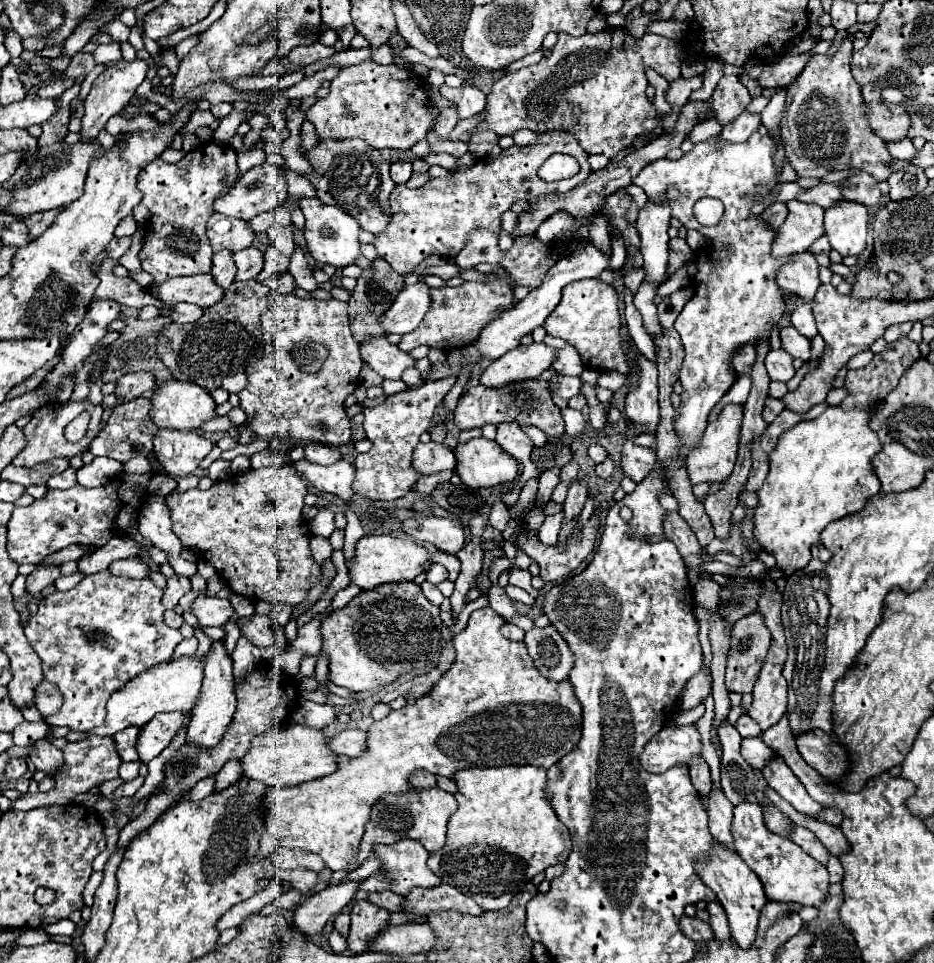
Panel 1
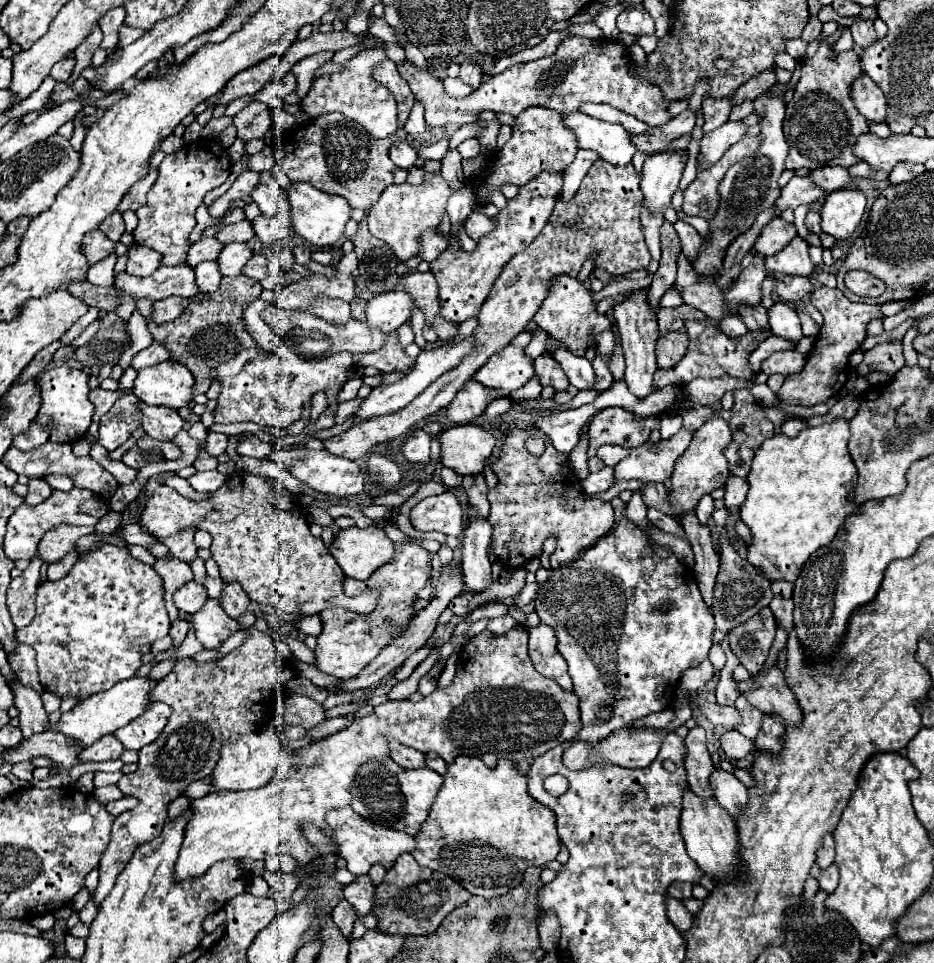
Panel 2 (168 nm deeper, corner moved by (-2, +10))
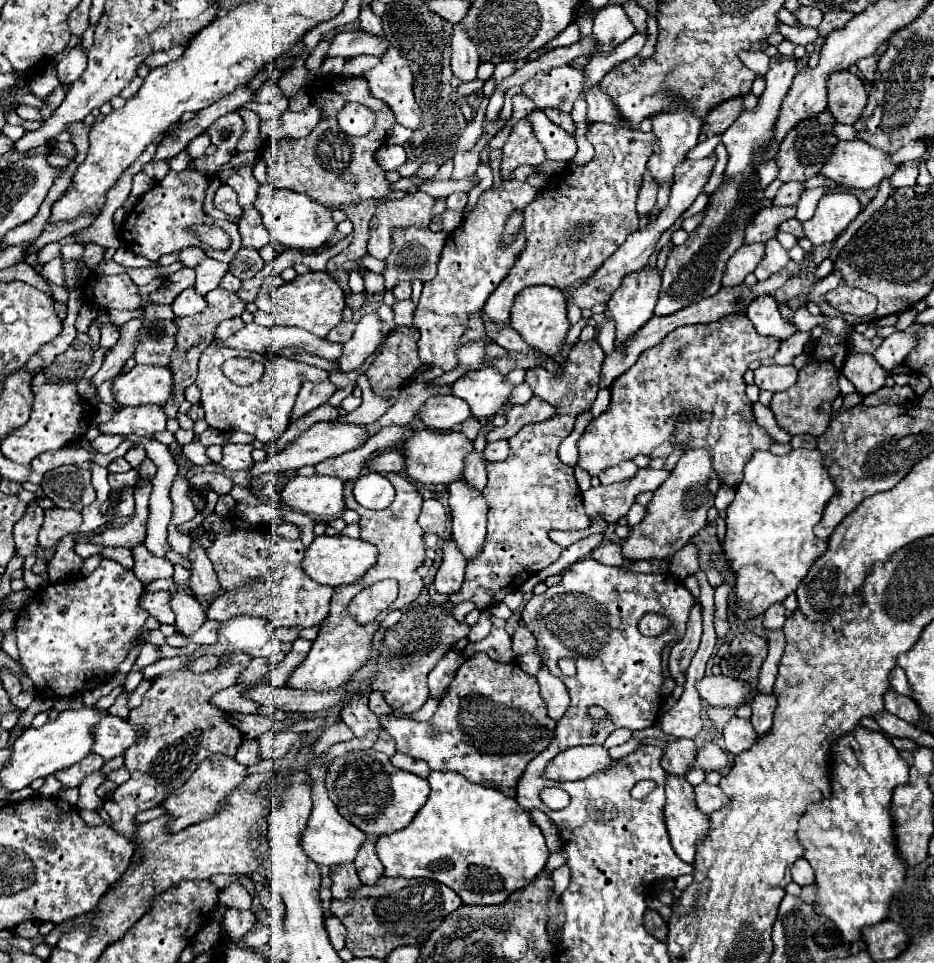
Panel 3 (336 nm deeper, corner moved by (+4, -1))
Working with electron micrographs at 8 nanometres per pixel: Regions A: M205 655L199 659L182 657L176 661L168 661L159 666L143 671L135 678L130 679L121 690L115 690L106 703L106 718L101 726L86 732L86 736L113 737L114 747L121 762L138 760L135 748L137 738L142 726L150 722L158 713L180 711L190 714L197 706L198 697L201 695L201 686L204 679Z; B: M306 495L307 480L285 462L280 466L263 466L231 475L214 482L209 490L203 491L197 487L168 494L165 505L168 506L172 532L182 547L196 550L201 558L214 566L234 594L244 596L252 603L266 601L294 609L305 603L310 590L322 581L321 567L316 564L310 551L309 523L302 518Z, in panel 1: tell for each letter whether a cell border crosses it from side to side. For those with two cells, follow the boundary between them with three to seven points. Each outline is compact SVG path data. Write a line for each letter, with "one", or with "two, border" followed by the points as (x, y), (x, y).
A: two, border (140, 727), (130, 725), (120, 729), (113, 736)
B: one

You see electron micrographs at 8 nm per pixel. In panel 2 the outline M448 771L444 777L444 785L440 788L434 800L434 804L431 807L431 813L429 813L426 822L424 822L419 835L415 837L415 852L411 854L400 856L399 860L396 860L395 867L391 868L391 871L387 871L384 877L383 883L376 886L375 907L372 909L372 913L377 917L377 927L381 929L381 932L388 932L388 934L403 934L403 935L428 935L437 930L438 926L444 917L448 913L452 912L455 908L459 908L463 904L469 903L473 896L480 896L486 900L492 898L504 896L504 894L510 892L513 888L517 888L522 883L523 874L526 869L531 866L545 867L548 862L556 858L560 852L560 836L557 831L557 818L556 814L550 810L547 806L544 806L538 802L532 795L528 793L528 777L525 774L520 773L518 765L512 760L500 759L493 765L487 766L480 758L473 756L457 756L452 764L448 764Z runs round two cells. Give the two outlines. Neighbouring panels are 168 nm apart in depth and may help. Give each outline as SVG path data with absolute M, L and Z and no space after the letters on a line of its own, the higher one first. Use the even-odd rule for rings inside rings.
M462 755L447 767L448 771L443 776L444 785L419 835L415 837L415 852L411 856L418 864L443 872L473 896L490 900L517 888L522 883L526 869L531 866L543 868L548 862L554 861L562 846L556 814L528 793L528 777L520 773L515 762L500 759L491 767L480 758Z
M411 854L400 856L395 867L387 871L383 883L376 886L375 907L372 913L377 917L381 932L403 935L428 935L437 930L448 913L469 903L473 894L468 893L458 882L443 872L437 872L416 862Z

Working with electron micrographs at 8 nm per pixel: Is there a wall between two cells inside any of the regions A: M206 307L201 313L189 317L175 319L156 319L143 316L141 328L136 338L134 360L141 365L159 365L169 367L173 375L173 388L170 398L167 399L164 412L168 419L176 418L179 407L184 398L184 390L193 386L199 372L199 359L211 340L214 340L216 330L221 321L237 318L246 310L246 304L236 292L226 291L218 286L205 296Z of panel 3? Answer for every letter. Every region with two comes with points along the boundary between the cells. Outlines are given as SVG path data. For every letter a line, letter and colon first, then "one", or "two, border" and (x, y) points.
A: two, border (175, 320), (177, 331), (174, 339), (175, 345), (170, 354), (169, 366)

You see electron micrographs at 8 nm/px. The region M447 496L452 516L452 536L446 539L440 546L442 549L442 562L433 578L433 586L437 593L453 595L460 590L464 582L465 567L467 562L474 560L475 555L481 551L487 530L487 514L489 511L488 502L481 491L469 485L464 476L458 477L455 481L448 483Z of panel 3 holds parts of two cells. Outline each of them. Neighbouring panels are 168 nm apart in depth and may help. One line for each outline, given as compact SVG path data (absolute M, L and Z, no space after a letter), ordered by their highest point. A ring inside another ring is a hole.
M464 476L448 483L446 488L452 516L451 538L456 540L466 562L471 562L486 538L488 502Z
M449 538L441 544L442 562L433 578L433 586L437 593L449 596L460 590L467 562L456 540Z

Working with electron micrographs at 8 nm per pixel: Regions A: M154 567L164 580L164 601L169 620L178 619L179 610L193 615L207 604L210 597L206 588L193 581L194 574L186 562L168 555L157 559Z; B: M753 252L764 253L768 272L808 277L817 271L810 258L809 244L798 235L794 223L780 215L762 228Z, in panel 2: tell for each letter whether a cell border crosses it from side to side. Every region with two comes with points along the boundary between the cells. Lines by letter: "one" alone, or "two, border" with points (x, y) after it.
A: two, border (192, 581), (188, 581), (174, 595), (173, 602), (178, 610)
B: two, border (797, 235), (781, 251), (767, 257)

